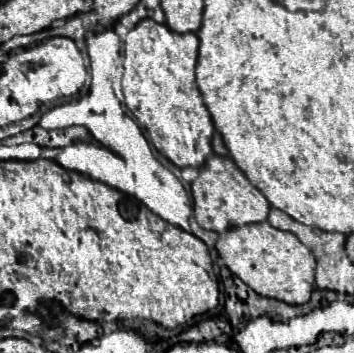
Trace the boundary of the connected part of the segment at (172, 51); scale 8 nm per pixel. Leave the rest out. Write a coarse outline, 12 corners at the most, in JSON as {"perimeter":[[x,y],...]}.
{"perimeter":[[145,19],[125,39],[123,93],[179,169],[215,127],[195,85],[199,37]]}

